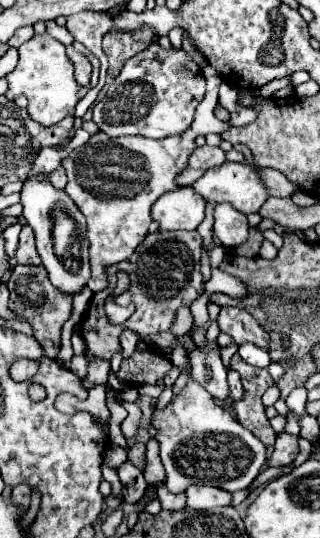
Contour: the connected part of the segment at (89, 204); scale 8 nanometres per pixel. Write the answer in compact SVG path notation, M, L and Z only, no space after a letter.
M209 64L202 69L202 74L206 77L205 97L196 108L192 125L182 135L158 141L142 135L112 139L104 131L98 131L86 145L62 159L68 175L66 191L76 201L88 223L86 237L90 241L92 275L86 285L92 293L106 287L104 267L128 259L144 241L152 223L150 207L154 201L166 191L180 189L176 177L188 167L188 157L196 149L196 138L210 133L221 134L230 127L229 121L217 120L212 113L222 76Z

